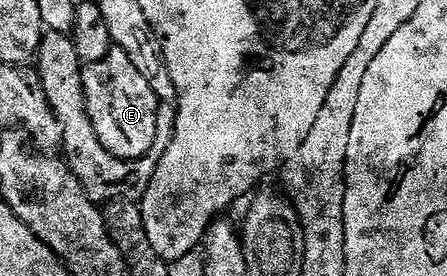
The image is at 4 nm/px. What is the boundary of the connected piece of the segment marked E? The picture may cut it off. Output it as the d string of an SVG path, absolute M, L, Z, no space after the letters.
M113 48L102 60L85 63L82 71L84 80L84 100L88 108L88 116L92 120L92 128L96 128L96 136L112 156L132 160L133 158L143 158L155 149L158 142L158 109L160 103L156 92L152 92L152 87L148 85L148 80L133 65L132 60L122 50Z

